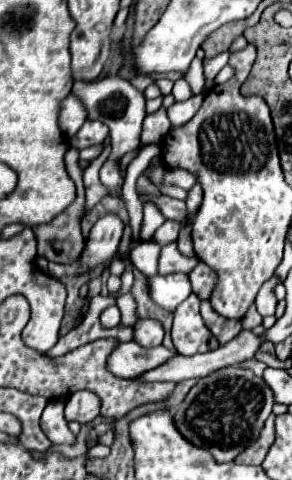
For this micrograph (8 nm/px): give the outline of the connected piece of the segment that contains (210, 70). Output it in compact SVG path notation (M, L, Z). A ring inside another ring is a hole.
M229 51L217 55L217 57L211 59L211 61L207 61L207 59L203 61L203 65L205 65L205 87L203 87L203 95L209 93L209 91L215 87L215 77L217 77L217 73L227 65L227 61L229 61Z

